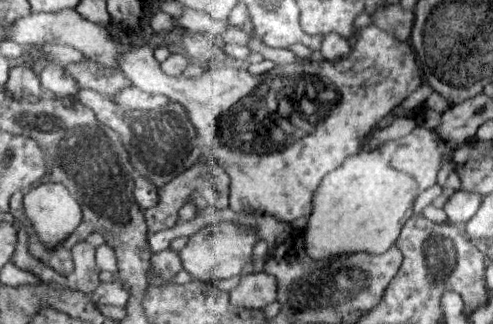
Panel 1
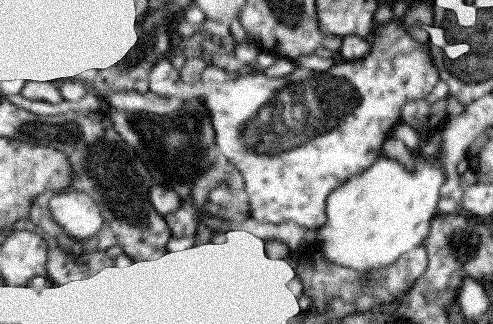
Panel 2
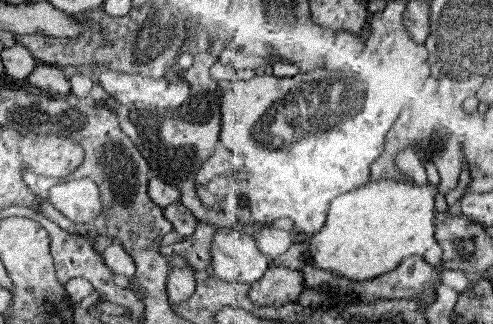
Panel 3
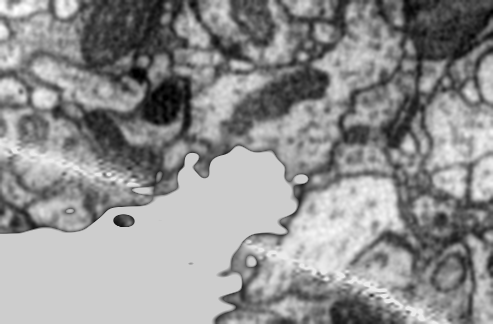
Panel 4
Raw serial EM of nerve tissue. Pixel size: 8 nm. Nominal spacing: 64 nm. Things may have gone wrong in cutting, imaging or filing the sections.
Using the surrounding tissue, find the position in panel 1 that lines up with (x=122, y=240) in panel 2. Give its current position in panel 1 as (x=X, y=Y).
(x=100, y=233)

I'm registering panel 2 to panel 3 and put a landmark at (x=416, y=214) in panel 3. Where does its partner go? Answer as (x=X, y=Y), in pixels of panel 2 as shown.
(x=417, y=210)

